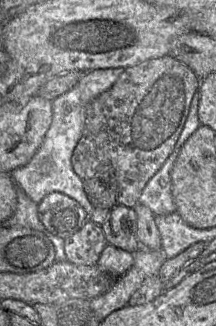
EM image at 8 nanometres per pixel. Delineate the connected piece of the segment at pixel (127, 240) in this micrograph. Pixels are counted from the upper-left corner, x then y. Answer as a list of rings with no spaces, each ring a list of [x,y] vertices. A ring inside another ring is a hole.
[[[116,204],[101,225],[108,244],[135,253],[140,248],[137,237],[137,214],[134,208]]]

